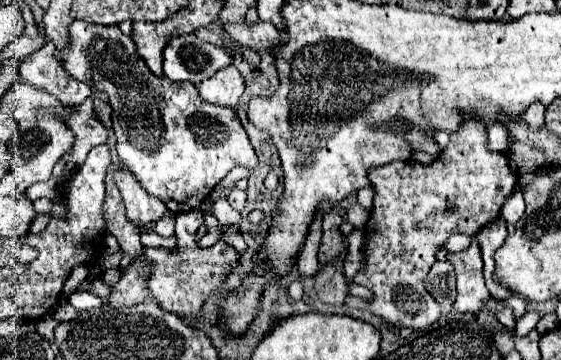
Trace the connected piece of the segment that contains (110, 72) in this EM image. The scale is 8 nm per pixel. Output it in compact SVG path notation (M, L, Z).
M75 20L69 26L71 42L59 52L63 68L79 82L93 86L109 96L113 108L113 130L117 136L117 152L121 162L135 174L139 184L153 196L159 196L165 206L175 212L189 212L209 198L213 188L221 178L225 178L231 168L247 166L257 168L257 156L249 144L247 132L241 126L237 112L227 106L217 106L201 100L197 88L189 82L171 82L165 76L155 76L145 60L137 54L137 48L129 36L125 36L119 26L89 24L85 20Z

